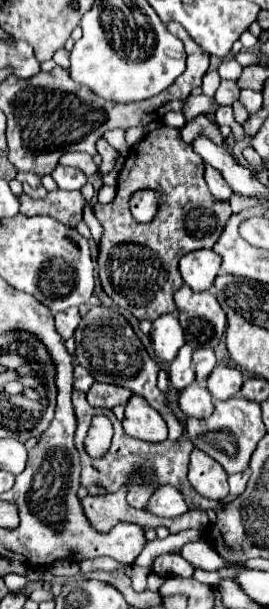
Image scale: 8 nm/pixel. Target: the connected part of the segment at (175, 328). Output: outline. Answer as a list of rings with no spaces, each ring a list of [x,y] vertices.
[[[163,315],[163,317],[153,321],[151,345],[153,345],[155,355],[161,361],[171,363],[175,359],[177,351],[185,345],[183,329],[181,329],[179,319],[175,315]]]

